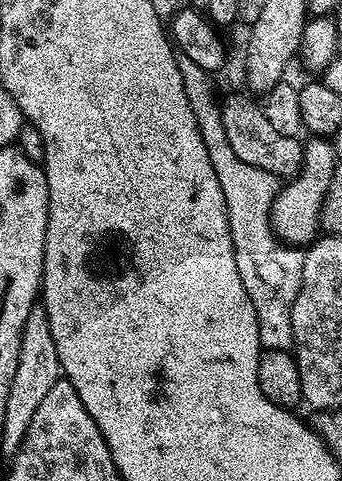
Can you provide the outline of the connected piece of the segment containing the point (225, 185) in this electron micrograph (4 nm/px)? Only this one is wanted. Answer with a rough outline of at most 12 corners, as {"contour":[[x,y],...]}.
{"contour":[[178,54],[263,347],[294,345],[305,253],[270,223],[280,180],[244,164],[214,82]]}

